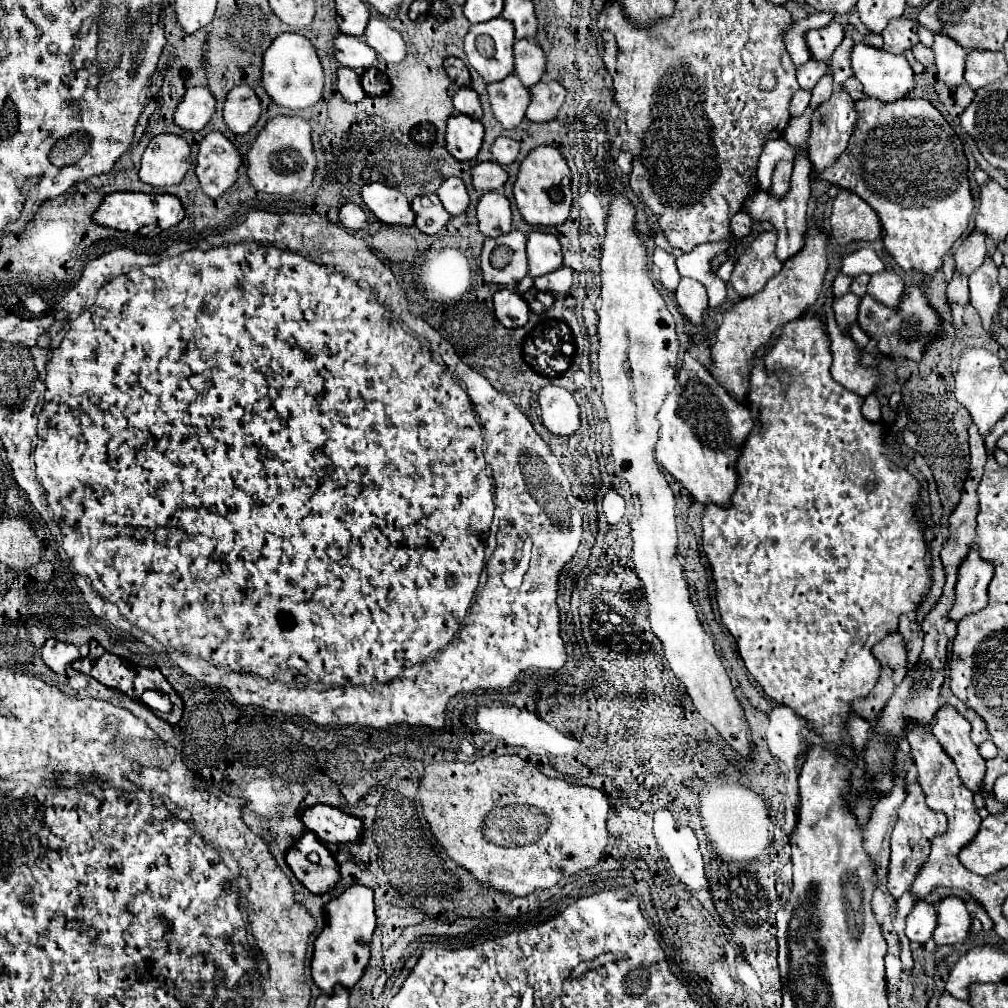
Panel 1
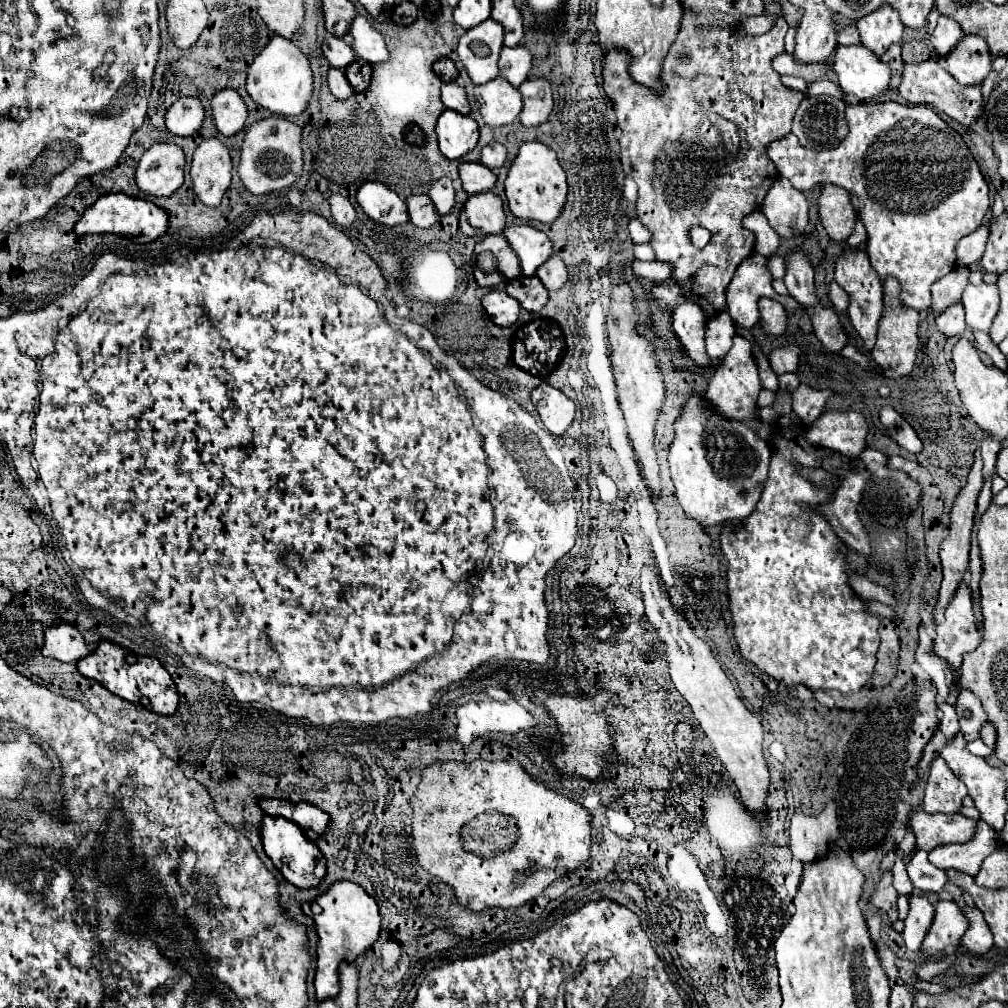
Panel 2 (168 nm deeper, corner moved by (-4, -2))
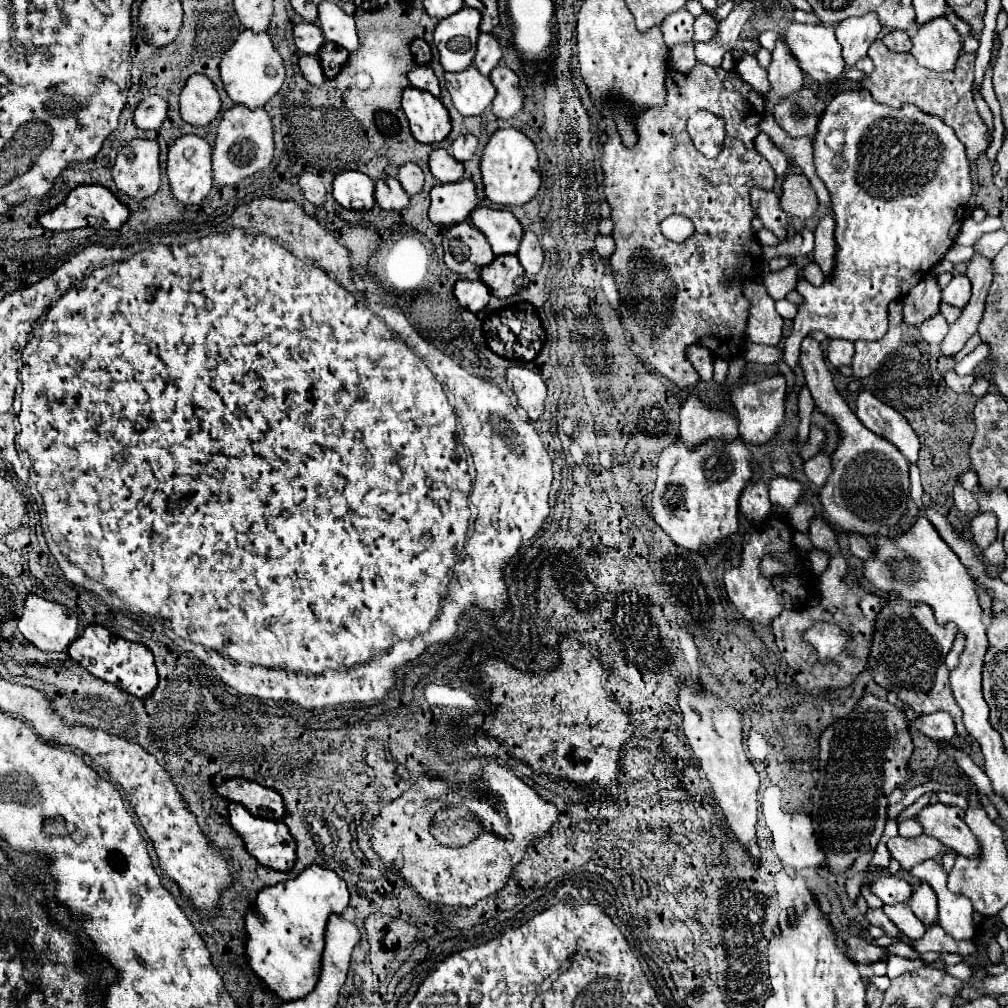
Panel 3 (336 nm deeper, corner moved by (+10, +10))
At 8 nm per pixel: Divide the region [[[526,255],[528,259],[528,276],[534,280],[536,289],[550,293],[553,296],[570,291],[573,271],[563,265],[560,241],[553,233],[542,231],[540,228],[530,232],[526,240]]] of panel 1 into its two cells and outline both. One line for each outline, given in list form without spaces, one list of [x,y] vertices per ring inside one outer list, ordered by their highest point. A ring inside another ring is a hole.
[[[535,229],[526,240],[528,276],[532,279],[554,272],[563,265],[560,241],[548,231]]]
[[[562,265],[554,272],[548,272],[537,278],[534,278],[534,287],[542,292],[550,293],[551,295],[561,295],[561,293],[568,293],[572,286],[572,273],[570,268]]]

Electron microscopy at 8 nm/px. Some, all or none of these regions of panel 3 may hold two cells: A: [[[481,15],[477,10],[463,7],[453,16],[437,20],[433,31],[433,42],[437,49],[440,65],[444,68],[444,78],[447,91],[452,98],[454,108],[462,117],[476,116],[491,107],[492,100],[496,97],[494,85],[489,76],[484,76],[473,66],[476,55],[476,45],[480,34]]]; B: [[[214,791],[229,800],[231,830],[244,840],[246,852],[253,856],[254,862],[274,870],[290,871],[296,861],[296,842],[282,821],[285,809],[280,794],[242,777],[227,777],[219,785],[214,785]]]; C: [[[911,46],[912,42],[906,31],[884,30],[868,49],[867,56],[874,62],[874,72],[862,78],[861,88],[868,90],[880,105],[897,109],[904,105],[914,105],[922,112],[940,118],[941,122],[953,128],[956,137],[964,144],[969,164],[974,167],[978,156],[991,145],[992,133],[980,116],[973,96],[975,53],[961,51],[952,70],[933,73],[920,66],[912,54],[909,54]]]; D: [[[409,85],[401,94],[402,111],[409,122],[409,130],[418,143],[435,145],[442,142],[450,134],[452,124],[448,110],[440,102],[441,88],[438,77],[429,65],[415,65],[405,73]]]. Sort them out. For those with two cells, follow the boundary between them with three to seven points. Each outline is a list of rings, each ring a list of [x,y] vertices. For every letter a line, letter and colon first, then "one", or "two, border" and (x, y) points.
A: two, border (472, 65), (470, 64), (460, 71), (445, 71)
B: two, border (229, 802), (234, 801), (237, 804), (241, 804), (255, 816), (281, 820)
C: two, border (881, 38), (881, 41), (888, 49), (908, 52)
D: two, border (408, 85), (424, 89), (439, 99)

